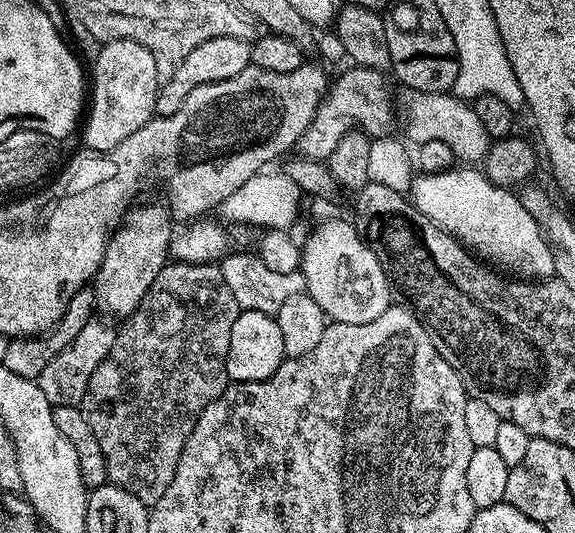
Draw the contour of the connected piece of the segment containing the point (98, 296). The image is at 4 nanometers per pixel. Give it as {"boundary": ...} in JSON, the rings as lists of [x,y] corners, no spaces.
{"boundary":[[[162,203],[142,204],[132,207],[111,235],[99,272],[93,281],[96,305],[102,311],[104,308],[108,312],[104,313],[111,318],[132,316],[145,294],[149,294],[149,286],[153,286],[157,274],[161,274],[163,267],[169,263],[173,217]]]}

